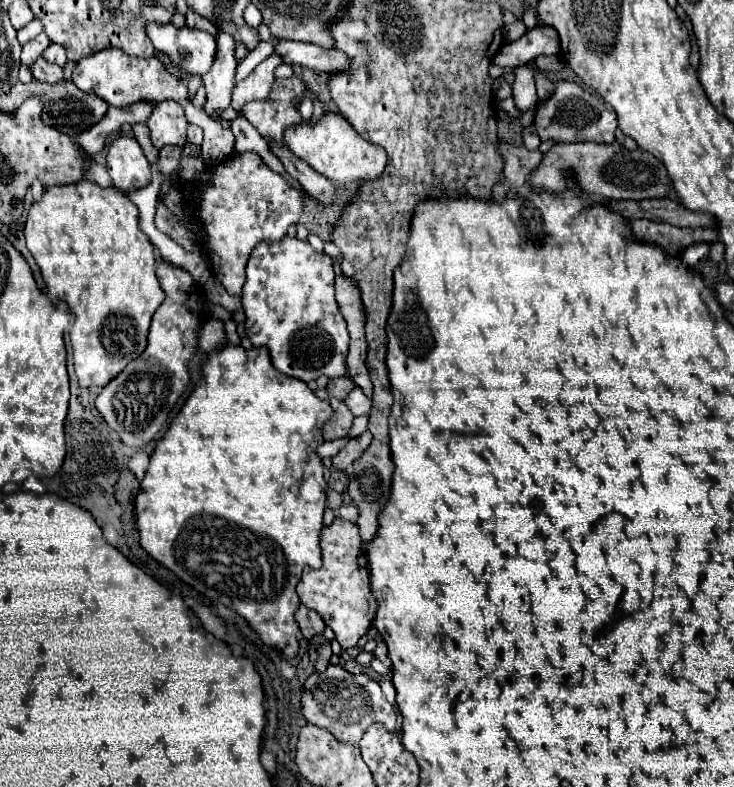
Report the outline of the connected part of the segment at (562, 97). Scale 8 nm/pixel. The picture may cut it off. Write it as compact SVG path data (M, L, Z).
M560 81L548 103L538 105L534 125L542 141L554 139L556 143L574 143L574 141L612 143L616 141L614 131L618 127L618 121L616 121L616 111L610 105L606 105L600 95L586 91L576 83Z

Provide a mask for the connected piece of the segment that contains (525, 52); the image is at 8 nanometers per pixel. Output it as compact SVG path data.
M538 25L526 31L518 41L508 43L494 57L496 65L522 65L534 61L538 55L558 55L561 52L560 39L556 29Z

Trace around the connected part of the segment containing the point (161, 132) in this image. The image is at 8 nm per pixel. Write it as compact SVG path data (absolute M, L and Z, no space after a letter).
M176 101L156 103L148 119L148 127L150 127L150 137L156 149L162 149L164 145L186 143L188 121L184 115L184 107Z

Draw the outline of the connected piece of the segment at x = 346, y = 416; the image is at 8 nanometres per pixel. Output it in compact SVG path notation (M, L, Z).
M330 399L330 407L334 409L334 415L332 415L330 423L334 423L334 425L340 429L336 437L342 437L342 435L346 435L346 431L350 429L350 425L352 425L352 419L354 419L354 417L348 413L346 405L344 405L342 401L338 401L338 399Z

